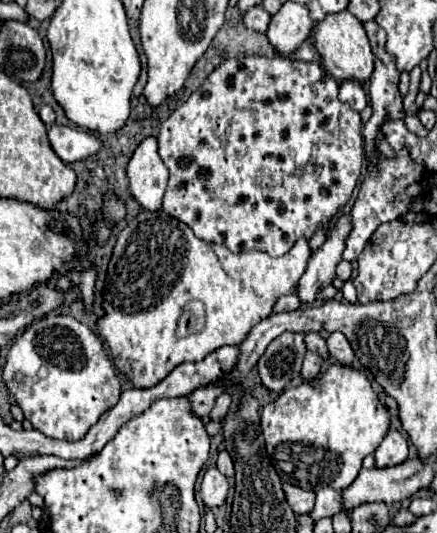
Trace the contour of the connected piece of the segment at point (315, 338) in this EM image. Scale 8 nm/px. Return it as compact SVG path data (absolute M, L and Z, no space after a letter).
M307 332L305 336L305 342L307 342L307 350L311 352L317 352L321 358L329 358L329 350L327 350L327 344L325 340L317 334L317 332Z

